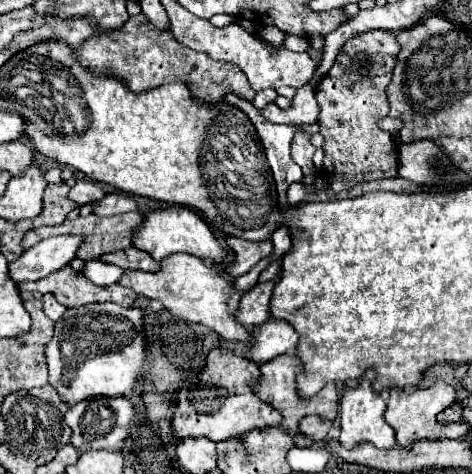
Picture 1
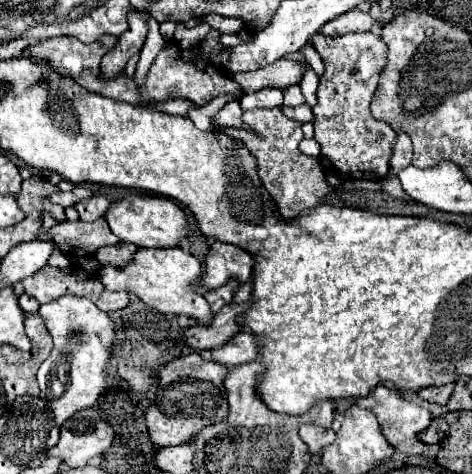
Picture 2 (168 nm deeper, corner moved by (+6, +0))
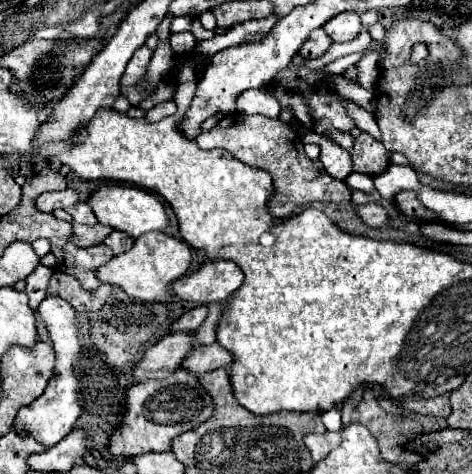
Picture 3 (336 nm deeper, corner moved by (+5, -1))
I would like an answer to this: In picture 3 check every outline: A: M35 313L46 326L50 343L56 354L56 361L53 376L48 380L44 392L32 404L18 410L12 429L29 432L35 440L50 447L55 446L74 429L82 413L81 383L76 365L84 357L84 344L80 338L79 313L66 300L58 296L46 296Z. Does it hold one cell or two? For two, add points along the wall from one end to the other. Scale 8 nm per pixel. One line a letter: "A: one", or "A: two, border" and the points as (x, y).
A: one

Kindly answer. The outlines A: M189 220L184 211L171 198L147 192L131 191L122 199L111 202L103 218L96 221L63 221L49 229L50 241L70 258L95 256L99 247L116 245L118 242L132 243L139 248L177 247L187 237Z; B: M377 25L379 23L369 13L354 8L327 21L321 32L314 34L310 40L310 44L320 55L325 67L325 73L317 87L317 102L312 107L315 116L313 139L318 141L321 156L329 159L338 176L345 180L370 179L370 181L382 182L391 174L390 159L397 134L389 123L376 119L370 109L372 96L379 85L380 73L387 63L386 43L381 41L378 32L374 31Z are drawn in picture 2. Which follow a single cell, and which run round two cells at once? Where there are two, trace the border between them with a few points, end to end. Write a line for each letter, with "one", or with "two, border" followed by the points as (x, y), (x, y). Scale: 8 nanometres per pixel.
A: two, border (102, 218), (107, 223), (111, 232), (120, 241)
B: two, border (321, 31), (323, 34), (330, 36), (346, 34), (348, 32), (373, 31)

